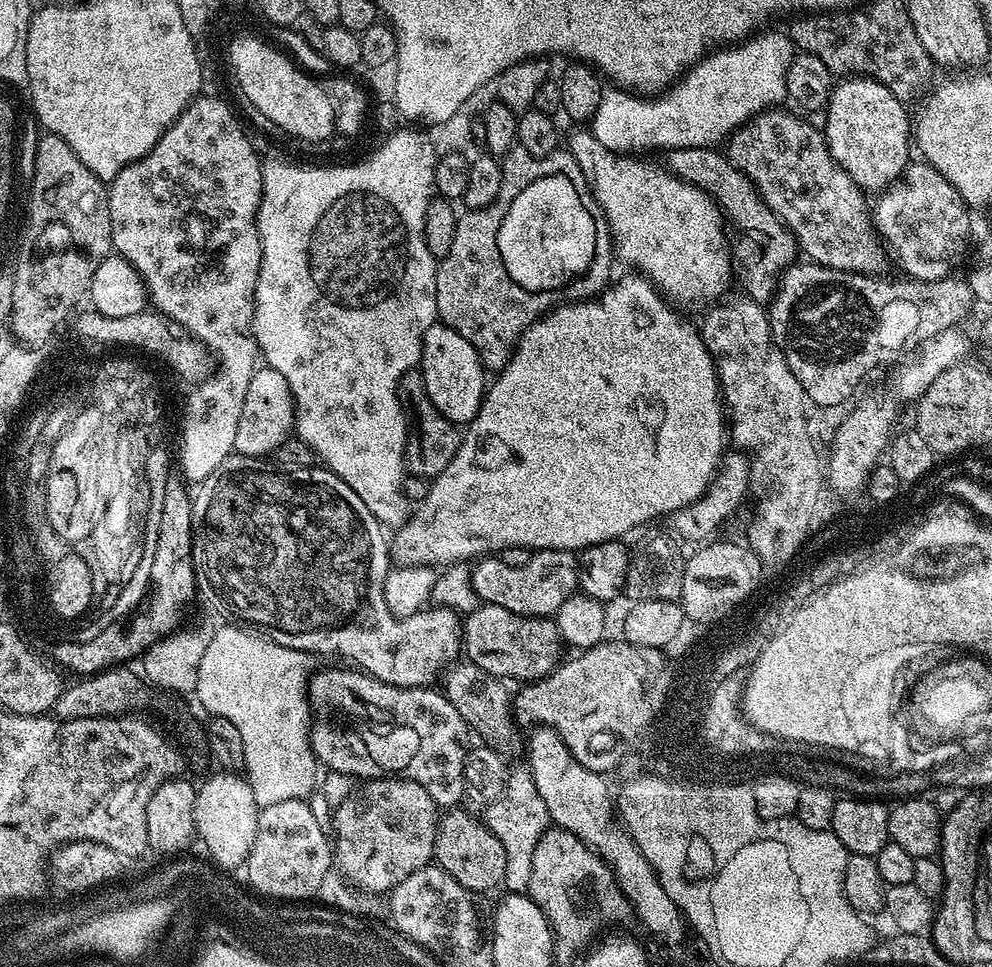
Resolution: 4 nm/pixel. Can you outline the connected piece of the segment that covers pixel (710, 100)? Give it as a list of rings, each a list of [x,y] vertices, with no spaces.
[[[760,30],[748,37],[746,40],[741,40],[739,44],[721,47],[719,50],[713,50],[708,53],[704,59],[692,65],[671,88],[652,95],[633,94],[625,89],[615,86],[609,87],[602,94],[602,98],[598,102],[598,110],[592,116],[590,121],[590,130],[594,134],[594,138],[598,138],[598,142],[602,142],[602,146],[606,146],[612,152],[621,154],[631,153],[632,148],[664,148],[663,150],[671,150],[674,148],[710,148],[720,146],[727,141],[728,137],[740,128],[748,120],[752,120],[760,112],[767,112],[777,106],[783,105],[788,100],[788,91],[786,90],[786,70],[790,70],[790,62],[796,57],[797,46],[787,34],[787,31],[768,32],[769,30]]]

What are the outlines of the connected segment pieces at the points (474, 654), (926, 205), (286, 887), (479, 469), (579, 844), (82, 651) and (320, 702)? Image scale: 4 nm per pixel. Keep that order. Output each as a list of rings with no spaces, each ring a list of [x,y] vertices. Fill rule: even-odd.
[[[481,603],[480,607],[467,613],[462,620],[462,652],[467,663],[486,670],[486,674],[503,678],[508,682],[511,680],[518,680],[517,682],[536,681],[550,675],[561,663],[560,648],[562,649],[560,631],[555,619],[552,618],[519,616],[510,610],[502,610],[502,606]]]
[[[923,162],[909,163],[904,173],[883,192],[875,197],[876,205],[871,205],[870,217],[876,235],[880,237],[889,257],[904,270],[905,277],[914,280],[942,280],[950,276],[955,267],[965,263],[964,255],[969,255],[968,239],[972,236],[970,209],[963,198],[938,174],[929,164]]]
[[[307,799],[303,800],[292,800],[275,803],[274,805],[266,805],[260,808],[260,817],[258,818],[258,830],[254,834],[254,846],[250,850],[247,862],[249,864],[249,872],[246,875],[246,882],[255,885],[256,888],[263,888],[266,892],[272,892],[273,895],[284,895],[284,896],[296,896],[301,902],[311,901],[313,897],[317,895],[324,887],[324,879],[328,876],[328,871],[333,871],[334,868],[334,848],[330,843],[329,833],[326,831],[324,833],[324,828],[320,825],[320,820],[318,817],[312,813],[312,808]]]
[[[628,275],[632,276],[624,276],[620,281],[617,279],[598,298],[557,304],[520,336],[507,366],[495,373],[496,381],[493,384],[491,381],[487,385],[478,414],[461,435],[458,450],[454,458],[450,458],[450,466],[446,466],[446,470],[442,470],[442,474],[438,474],[429,483],[432,485],[429,486],[424,501],[417,508],[415,505],[408,519],[399,525],[397,532],[400,533],[391,537],[390,556],[397,565],[451,566],[457,562],[498,554],[502,549],[514,546],[529,550],[553,548],[579,553],[581,548],[589,548],[598,542],[627,537],[631,528],[636,528],[655,516],[671,517],[679,508],[685,508],[700,499],[725,459],[724,447],[729,447],[730,444],[730,428],[726,423],[726,405],[722,399],[716,361],[708,350],[701,329],[697,325],[695,328],[684,317],[687,315],[681,314],[669,304],[647,276]]]
[[[557,826],[549,827],[534,848],[529,886],[526,892],[546,914],[548,924],[552,928],[552,935],[564,938],[566,943],[573,943],[577,950],[583,949],[583,944],[603,924],[608,924],[611,920],[624,920],[630,916],[628,898],[616,883],[612,868],[583,841],[579,840],[574,833]]]
[[[169,475],[164,482],[164,490],[158,497],[160,503],[160,516],[155,517],[158,526],[158,542],[154,542],[154,559],[150,565],[150,582],[148,583],[148,595],[141,602],[141,609],[138,617],[130,614],[126,616],[123,624],[115,624],[115,626],[106,626],[101,633],[95,633],[88,639],[76,645],[65,645],[56,651],[56,656],[60,657],[63,665],[68,664],[68,669],[72,668],[79,672],[105,672],[108,668],[119,668],[121,666],[131,665],[131,660],[139,661],[144,653],[150,650],[150,646],[154,646],[173,631],[181,623],[180,615],[184,612],[184,607],[192,600],[192,595],[197,595],[196,574],[194,570],[194,562],[192,561],[192,496],[189,485],[185,483],[179,475]]]
[[[332,668],[329,672],[317,671],[308,682],[308,706],[310,709],[310,727],[308,737],[312,740],[312,753],[321,765],[324,764],[328,772],[341,772],[351,777],[360,778],[399,778],[418,782],[429,794],[433,802],[438,806],[456,806],[465,799],[463,784],[463,768],[466,753],[466,745],[460,739],[466,733],[466,725],[463,718],[454,710],[454,706],[444,697],[443,691],[435,687],[427,688],[396,688],[393,684],[387,684],[381,680],[375,680],[363,670],[348,668]]]

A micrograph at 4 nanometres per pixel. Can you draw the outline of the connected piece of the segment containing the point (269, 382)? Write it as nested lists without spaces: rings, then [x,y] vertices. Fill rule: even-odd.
[[[257,367],[242,402],[242,418],[238,418],[238,434],[234,434],[235,451],[255,458],[275,453],[276,447],[293,435],[295,422],[296,404],[286,378],[273,368]]]

